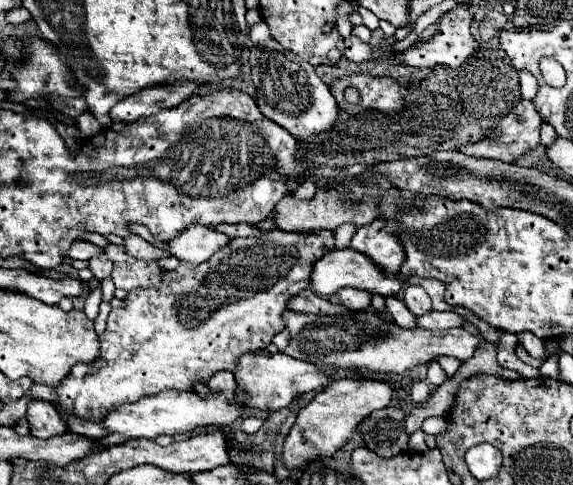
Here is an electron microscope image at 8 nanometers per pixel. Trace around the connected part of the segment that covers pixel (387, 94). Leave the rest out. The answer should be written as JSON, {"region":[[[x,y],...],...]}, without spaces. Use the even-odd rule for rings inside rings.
{"region":[[[357,73],[357,75],[337,79],[331,85],[331,93],[337,99],[339,109],[343,109],[347,113],[361,113],[363,109],[379,109],[379,111],[401,109],[403,97],[407,95],[407,89],[389,77],[369,77],[369,75]],[[349,87],[359,89],[361,101],[357,105],[351,105],[345,99],[345,91]]]}

